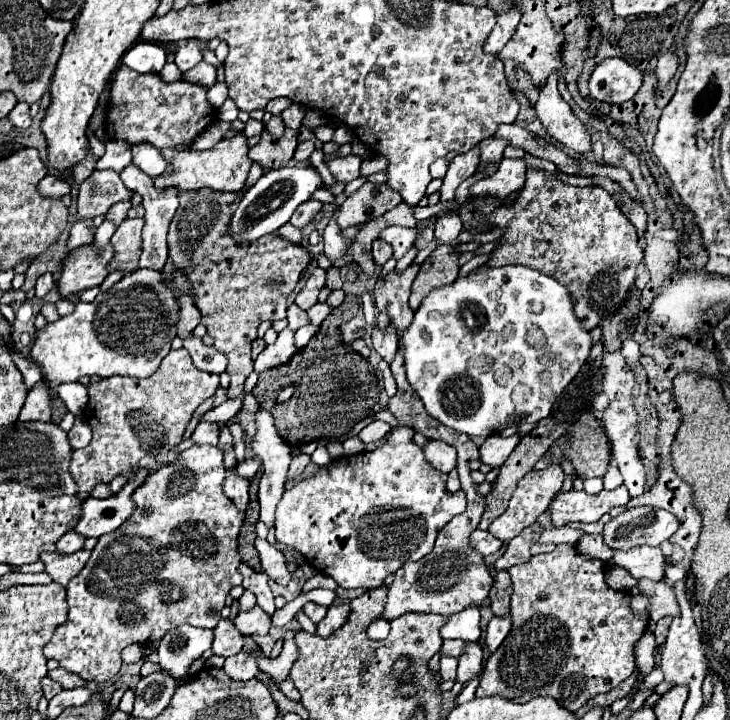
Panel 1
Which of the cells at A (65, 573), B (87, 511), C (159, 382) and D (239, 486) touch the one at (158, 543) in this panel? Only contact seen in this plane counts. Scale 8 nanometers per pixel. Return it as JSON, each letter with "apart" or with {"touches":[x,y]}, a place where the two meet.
{"A":{"touches":[81,569]},"B":{"touches":[132,511]},"C":{"touches":[164,465]},"D":{"touches":[227,498]}}

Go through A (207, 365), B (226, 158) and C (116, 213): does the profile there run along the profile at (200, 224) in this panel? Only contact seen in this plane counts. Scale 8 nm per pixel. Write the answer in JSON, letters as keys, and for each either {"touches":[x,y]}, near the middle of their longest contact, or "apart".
{"A":{"touches":[223,355]},"B":{"touches":[208,188]},"C":"apart"}

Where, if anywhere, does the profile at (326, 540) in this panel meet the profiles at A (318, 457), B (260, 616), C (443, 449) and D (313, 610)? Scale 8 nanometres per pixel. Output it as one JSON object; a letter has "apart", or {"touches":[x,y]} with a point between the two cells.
{"A":{"touches":[327,464]},"B":"apart","C":{"touches":[430,463]},"D":"apart"}

